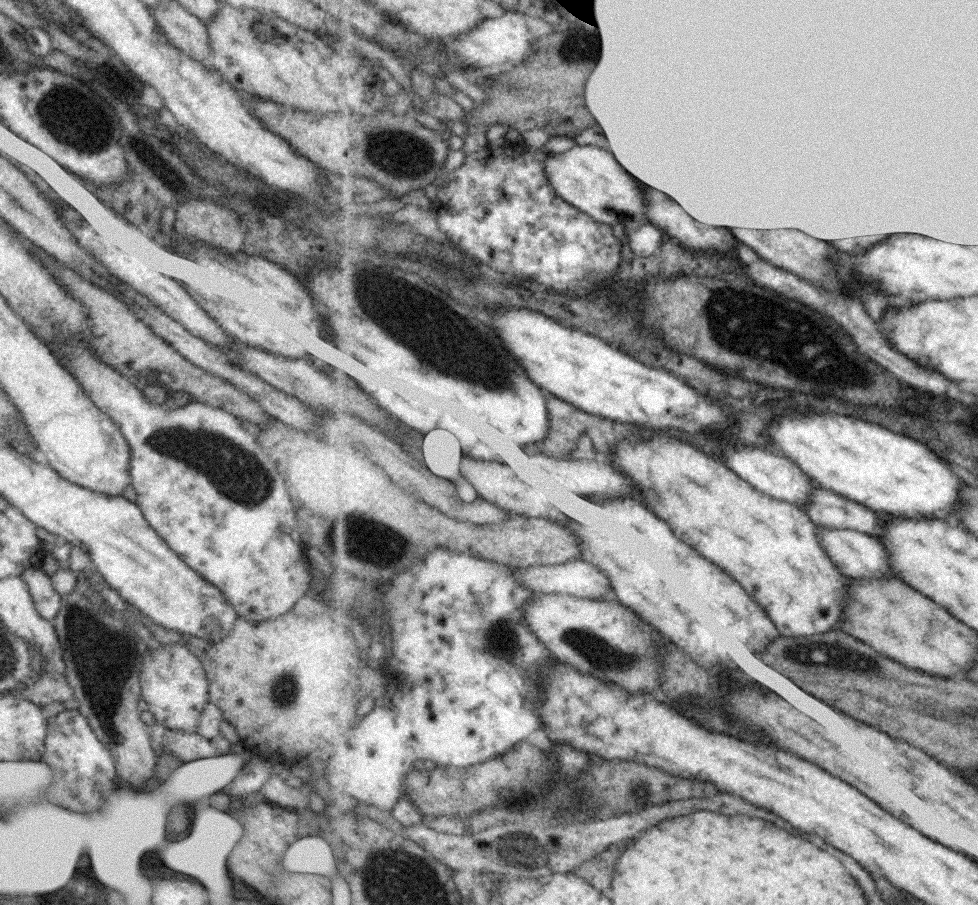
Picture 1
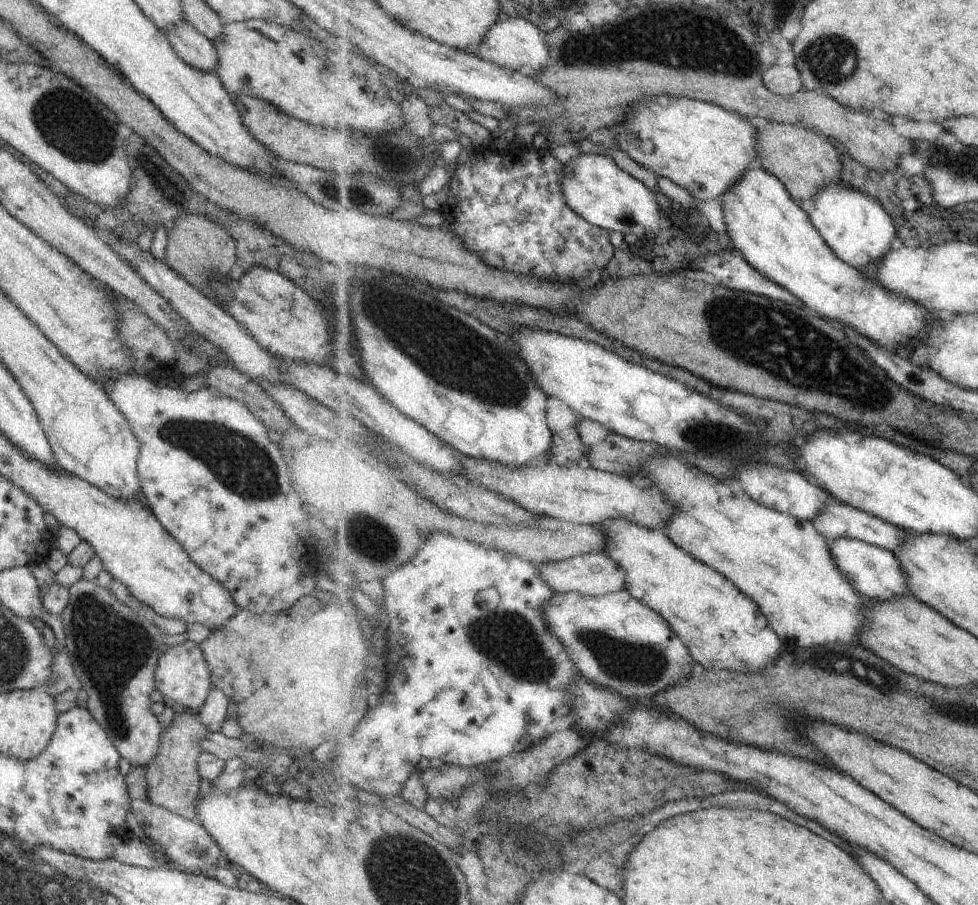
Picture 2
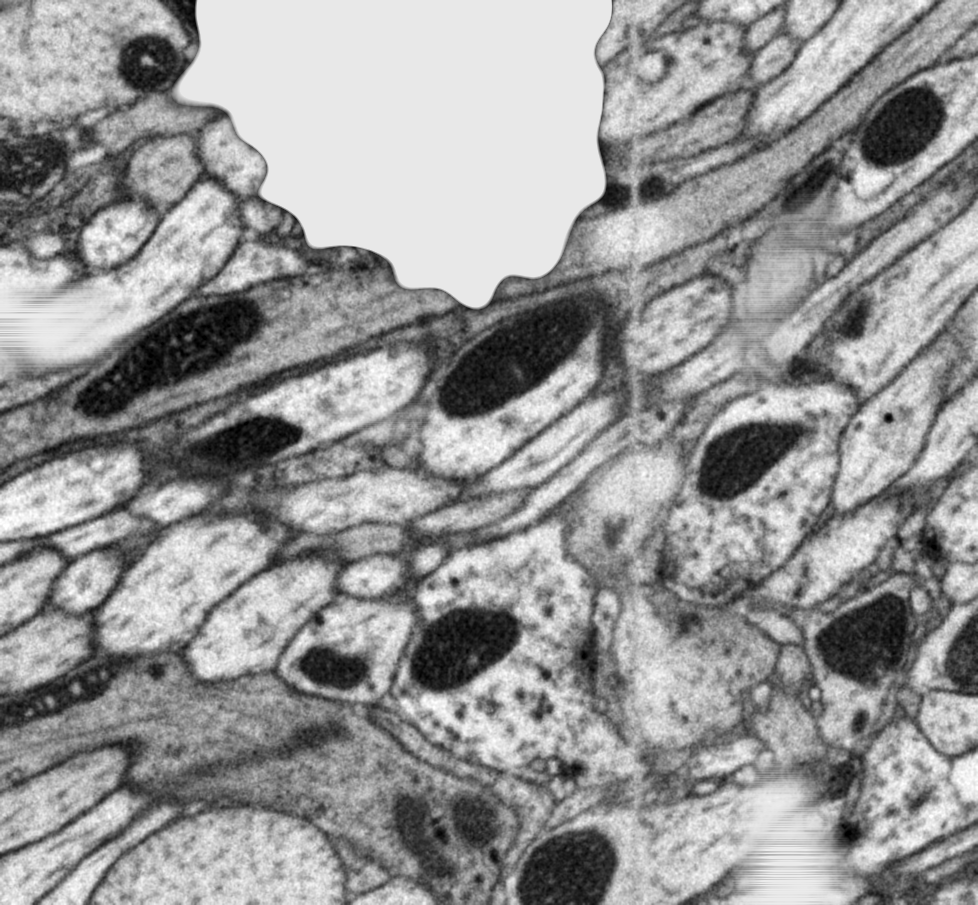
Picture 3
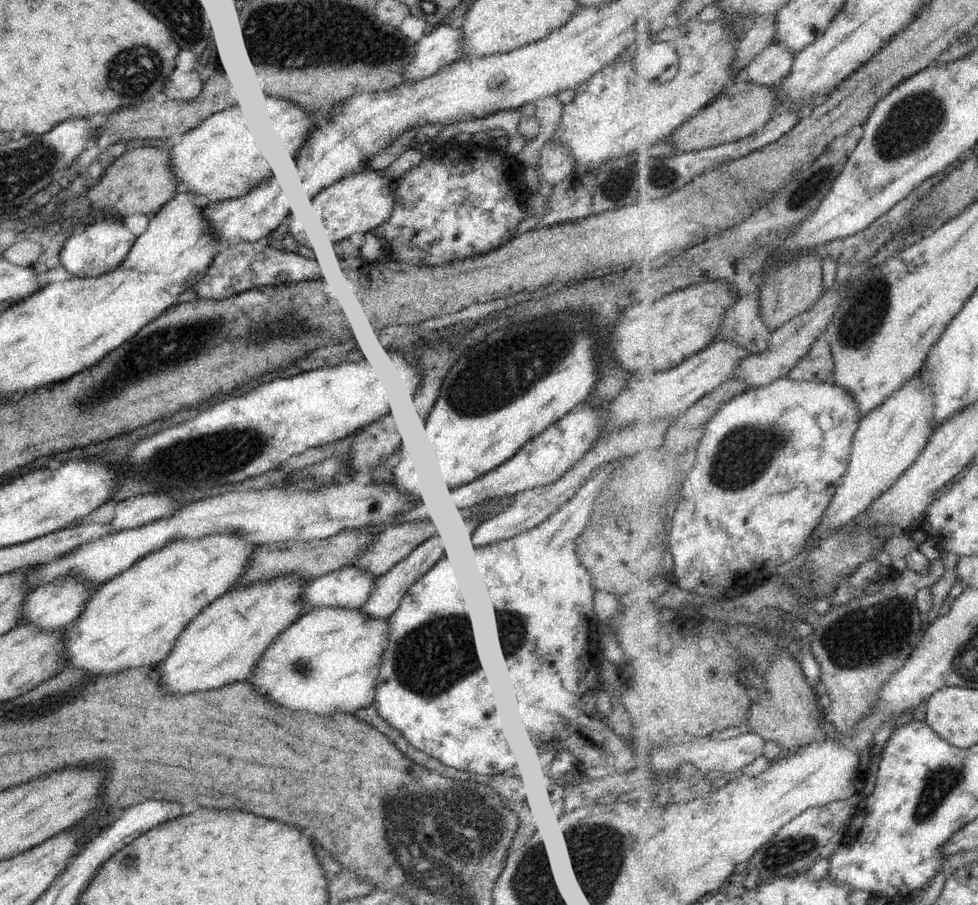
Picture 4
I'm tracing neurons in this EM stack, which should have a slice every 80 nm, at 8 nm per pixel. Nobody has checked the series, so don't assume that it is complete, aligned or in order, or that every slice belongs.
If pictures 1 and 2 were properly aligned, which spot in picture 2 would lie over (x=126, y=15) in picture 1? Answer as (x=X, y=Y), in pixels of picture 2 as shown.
(x=122, y=21)

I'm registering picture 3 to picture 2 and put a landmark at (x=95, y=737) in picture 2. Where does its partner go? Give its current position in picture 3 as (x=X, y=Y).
(x=882, y=737)

